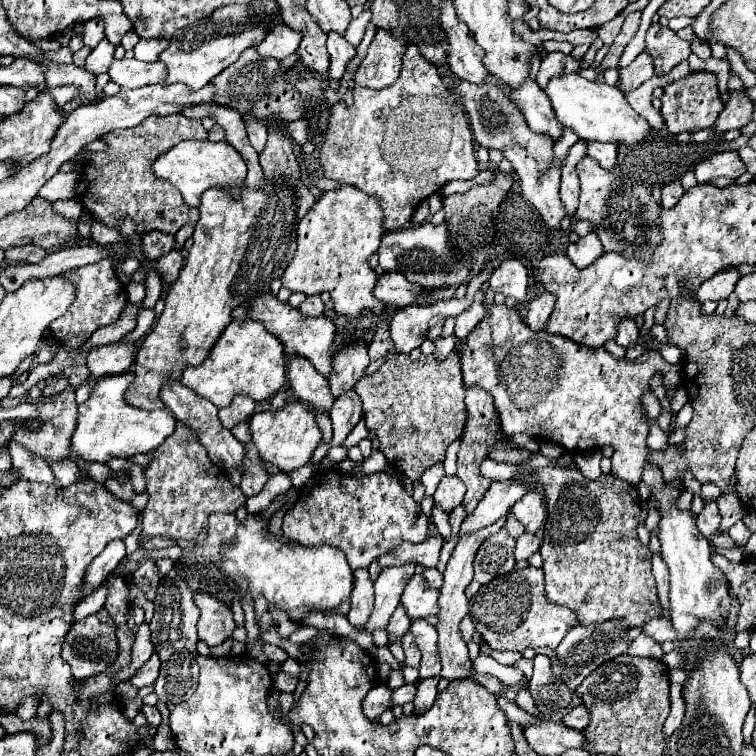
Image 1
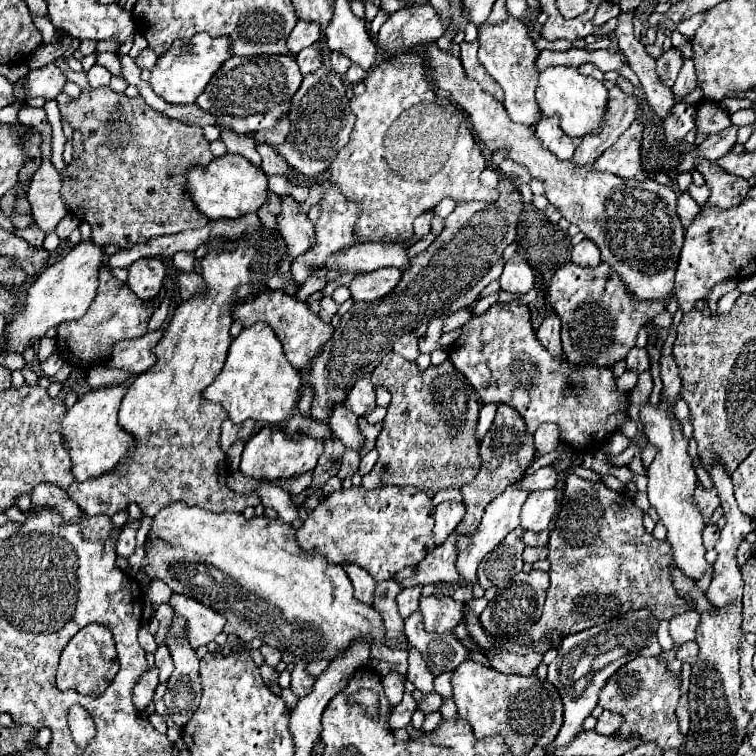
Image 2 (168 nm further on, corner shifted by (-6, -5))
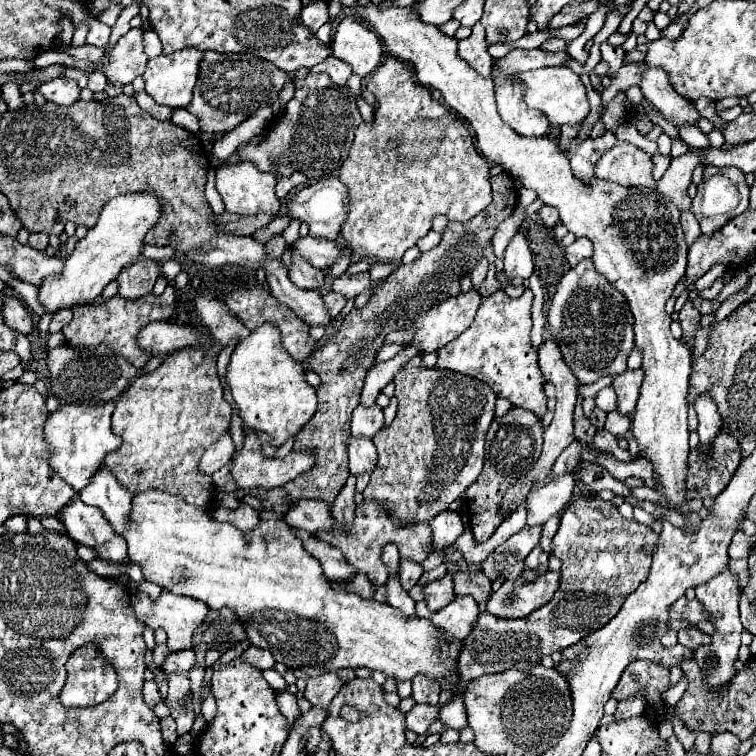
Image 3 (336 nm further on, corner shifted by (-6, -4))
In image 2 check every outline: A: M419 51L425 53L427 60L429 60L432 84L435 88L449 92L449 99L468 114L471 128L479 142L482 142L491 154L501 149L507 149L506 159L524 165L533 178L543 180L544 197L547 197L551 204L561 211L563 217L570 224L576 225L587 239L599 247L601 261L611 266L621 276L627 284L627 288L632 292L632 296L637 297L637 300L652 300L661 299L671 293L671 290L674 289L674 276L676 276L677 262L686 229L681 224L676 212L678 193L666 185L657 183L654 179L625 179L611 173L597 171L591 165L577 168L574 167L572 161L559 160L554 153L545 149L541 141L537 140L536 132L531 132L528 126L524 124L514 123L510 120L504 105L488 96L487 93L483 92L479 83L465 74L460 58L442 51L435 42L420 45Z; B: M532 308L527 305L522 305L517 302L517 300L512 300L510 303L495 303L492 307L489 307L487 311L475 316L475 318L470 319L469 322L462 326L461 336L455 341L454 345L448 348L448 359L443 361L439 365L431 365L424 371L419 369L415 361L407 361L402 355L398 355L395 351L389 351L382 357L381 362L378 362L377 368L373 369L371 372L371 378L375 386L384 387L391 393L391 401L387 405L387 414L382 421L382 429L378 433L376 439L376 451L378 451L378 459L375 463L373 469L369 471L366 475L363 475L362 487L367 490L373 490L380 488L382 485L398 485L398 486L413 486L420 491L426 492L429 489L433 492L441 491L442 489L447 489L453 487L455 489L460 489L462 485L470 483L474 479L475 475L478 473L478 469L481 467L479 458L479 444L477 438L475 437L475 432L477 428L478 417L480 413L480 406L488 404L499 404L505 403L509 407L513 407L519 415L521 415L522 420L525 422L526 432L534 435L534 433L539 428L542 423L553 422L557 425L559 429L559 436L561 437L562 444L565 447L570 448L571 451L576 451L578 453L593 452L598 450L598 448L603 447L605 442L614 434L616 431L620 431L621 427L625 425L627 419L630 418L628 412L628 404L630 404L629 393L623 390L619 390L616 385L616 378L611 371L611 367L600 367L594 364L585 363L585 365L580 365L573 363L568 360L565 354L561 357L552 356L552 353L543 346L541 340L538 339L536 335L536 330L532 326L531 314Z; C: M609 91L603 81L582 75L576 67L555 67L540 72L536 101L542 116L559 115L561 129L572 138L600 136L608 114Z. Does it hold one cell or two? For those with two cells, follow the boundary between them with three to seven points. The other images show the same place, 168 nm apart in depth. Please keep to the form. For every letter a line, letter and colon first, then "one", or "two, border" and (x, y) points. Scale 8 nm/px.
A: one
B: two, border (448, 358), (472, 387), (480, 405)
C: one

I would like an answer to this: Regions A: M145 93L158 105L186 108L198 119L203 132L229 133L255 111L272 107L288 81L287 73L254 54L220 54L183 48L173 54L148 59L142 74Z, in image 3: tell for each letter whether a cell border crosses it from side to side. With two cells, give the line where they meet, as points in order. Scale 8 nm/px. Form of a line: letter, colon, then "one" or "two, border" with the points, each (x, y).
A: two, border (204, 51), (198, 62), (196, 81), (192, 88), (192, 96), (186, 107)

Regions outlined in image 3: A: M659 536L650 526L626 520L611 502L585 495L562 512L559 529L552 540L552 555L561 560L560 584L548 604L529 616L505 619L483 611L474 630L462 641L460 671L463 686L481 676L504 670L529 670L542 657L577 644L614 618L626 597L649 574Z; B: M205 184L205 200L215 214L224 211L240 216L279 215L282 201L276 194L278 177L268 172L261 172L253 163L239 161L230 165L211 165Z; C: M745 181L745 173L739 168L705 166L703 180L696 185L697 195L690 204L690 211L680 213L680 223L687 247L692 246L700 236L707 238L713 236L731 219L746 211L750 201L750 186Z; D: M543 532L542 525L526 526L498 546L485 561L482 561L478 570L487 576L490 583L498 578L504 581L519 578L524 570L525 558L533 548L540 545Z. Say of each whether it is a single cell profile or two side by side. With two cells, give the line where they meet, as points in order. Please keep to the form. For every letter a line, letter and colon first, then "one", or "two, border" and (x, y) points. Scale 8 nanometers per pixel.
A: one
B: two, border (215, 166), (215, 189), (226, 210)
C: two, border (690, 210), (696, 219), (702, 235)
D: one

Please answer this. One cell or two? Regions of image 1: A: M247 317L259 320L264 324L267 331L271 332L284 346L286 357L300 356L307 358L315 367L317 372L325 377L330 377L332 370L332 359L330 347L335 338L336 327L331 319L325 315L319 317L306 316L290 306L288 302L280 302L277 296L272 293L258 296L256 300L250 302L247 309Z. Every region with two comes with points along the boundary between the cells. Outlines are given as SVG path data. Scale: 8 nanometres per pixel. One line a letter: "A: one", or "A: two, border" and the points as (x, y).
A: one

